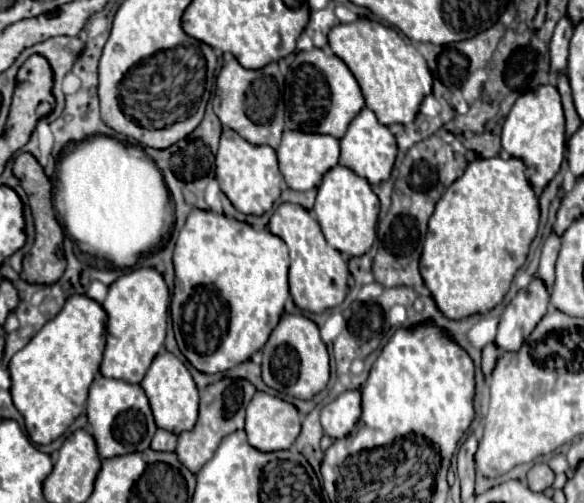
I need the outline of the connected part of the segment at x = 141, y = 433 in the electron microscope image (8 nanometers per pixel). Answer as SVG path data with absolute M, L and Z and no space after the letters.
M99 375L89 387L89 399L87 399L85 413L89 417L91 435L95 437L99 455L103 459L133 453L133 451L145 451L151 445L151 439L157 431L149 399L143 387L137 383L127 383L121 379Z

